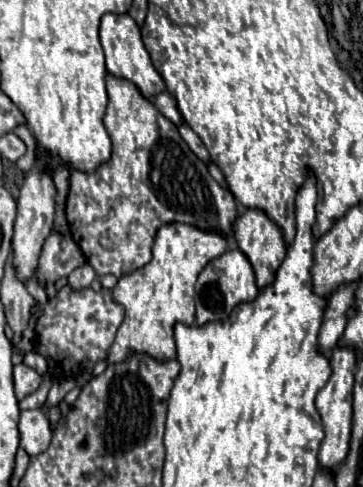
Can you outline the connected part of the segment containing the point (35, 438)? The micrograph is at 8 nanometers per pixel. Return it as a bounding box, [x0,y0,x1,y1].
[19,410,51,454]

